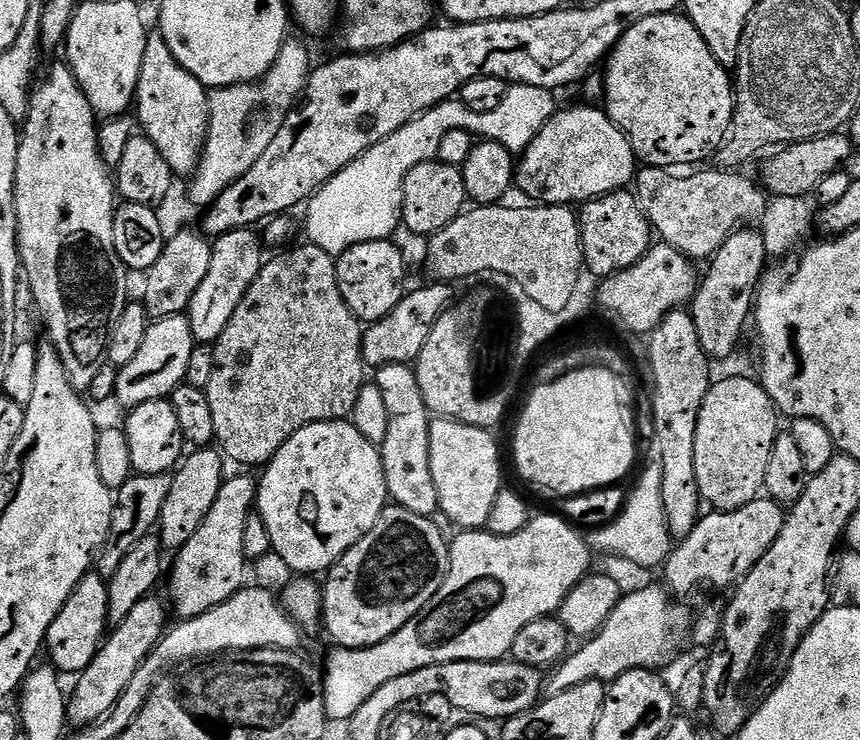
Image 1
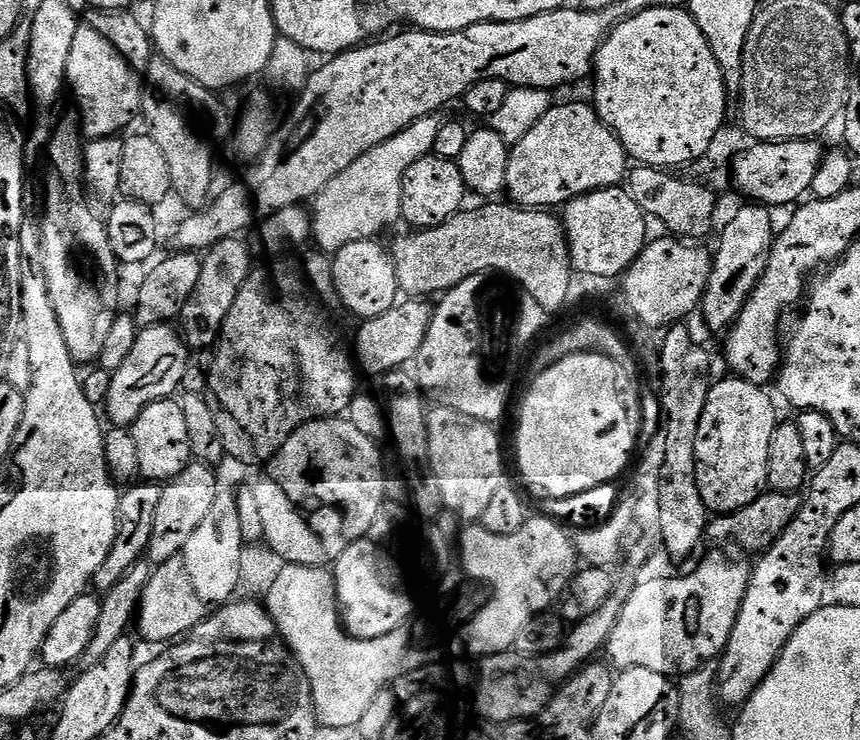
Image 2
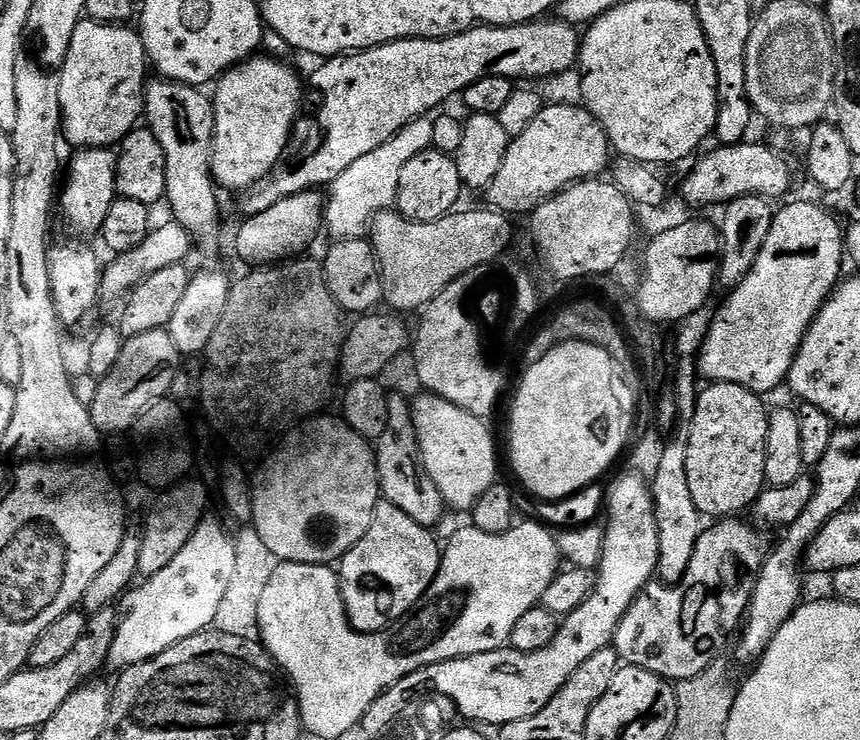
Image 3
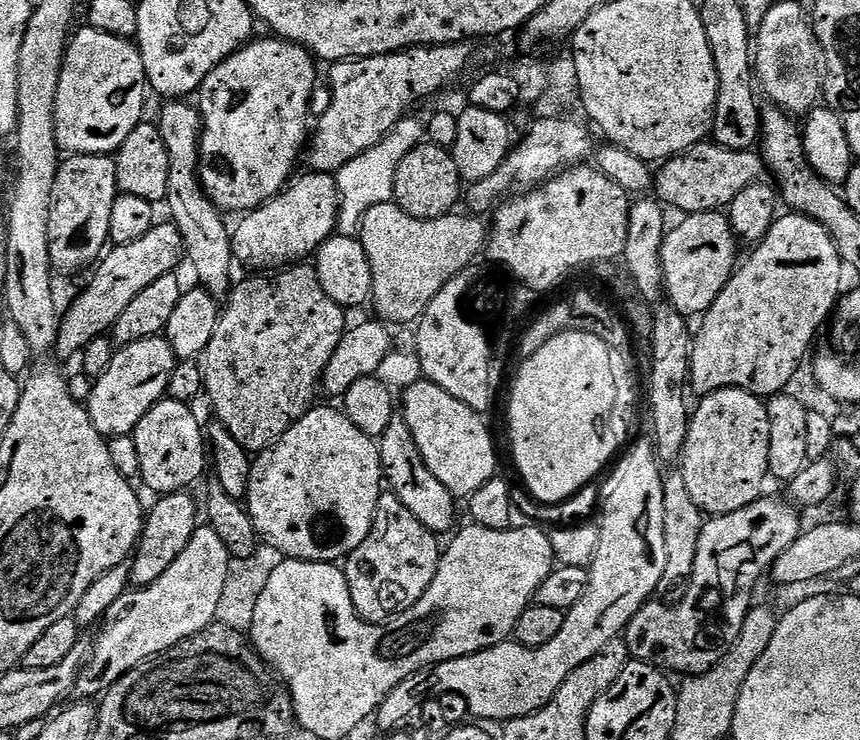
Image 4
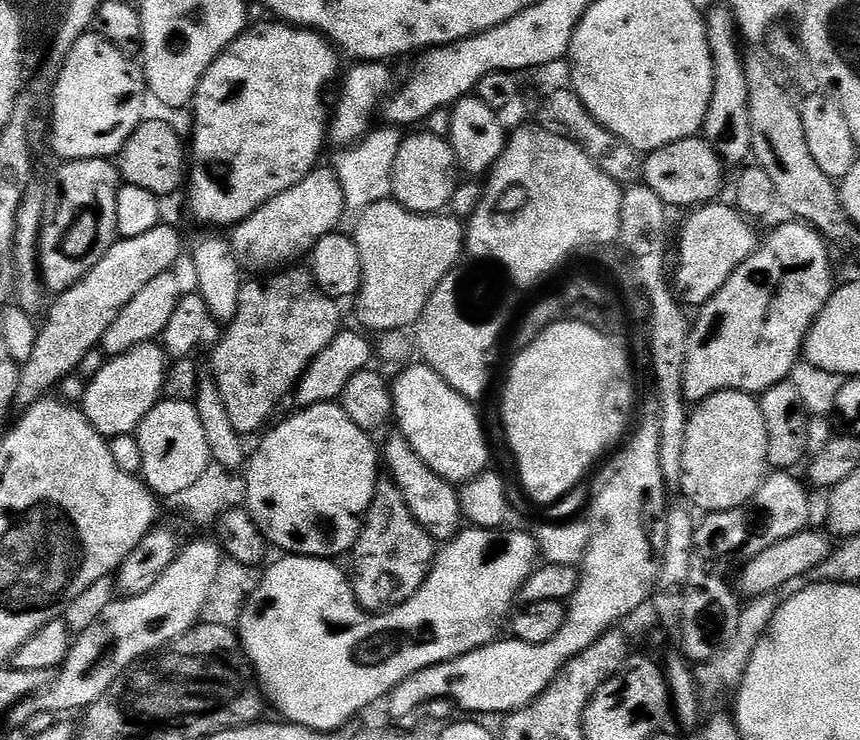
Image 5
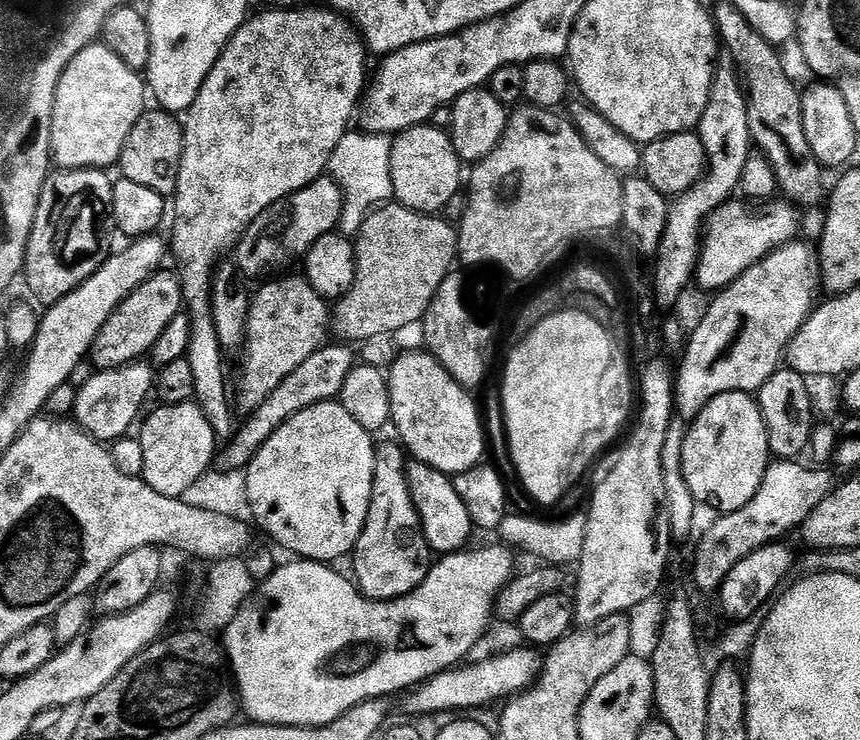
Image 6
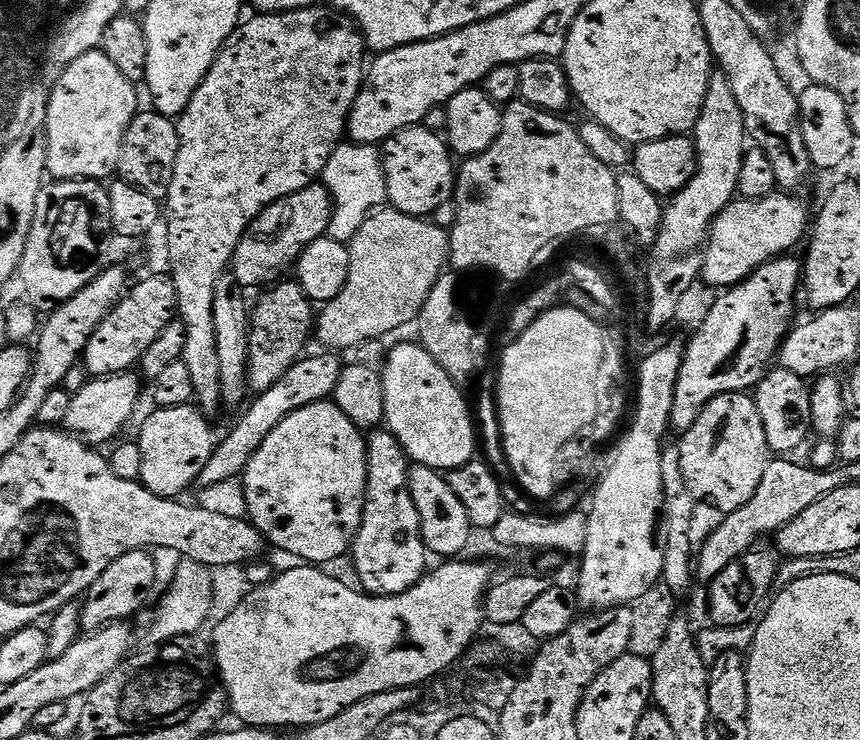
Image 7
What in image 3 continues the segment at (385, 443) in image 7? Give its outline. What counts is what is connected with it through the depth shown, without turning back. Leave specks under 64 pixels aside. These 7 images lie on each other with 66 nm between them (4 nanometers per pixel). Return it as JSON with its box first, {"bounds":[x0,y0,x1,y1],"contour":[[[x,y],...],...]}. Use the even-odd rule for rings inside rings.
{"bounds":[338,502,442,632],"contour":[[[387,502],[376,505],[376,513],[364,537],[338,561],[344,608],[348,612],[348,621],[357,632],[383,632],[393,622],[415,609],[416,603],[424,597],[440,569],[442,544],[441,541],[436,541],[436,534],[433,529],[414,522],[414,518],[410,518],[410,514],[405,514],[403,510],[398,510],[398,506]]]}

